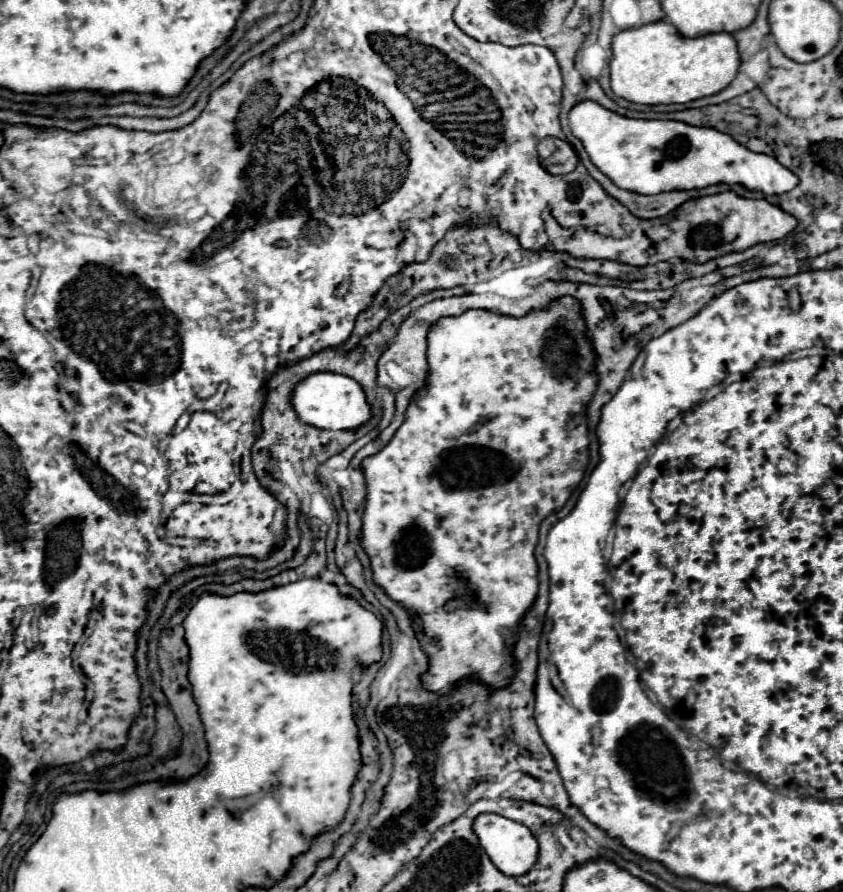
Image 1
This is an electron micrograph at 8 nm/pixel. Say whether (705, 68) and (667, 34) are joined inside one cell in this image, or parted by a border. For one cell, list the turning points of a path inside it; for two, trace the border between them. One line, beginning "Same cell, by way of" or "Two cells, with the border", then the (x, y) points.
Same cell, by way of (684, 76)

